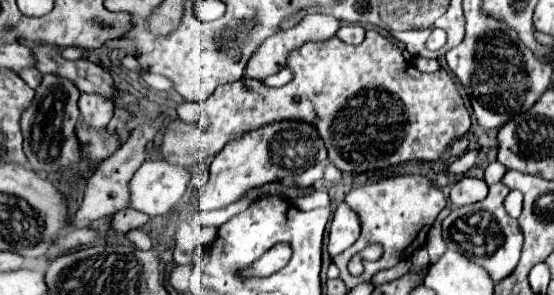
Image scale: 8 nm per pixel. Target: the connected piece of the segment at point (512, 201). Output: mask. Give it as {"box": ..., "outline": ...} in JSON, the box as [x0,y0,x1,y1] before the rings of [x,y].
{"box":[504,191,522,219],"outline":[[[510,191],[508,197],[504,199],[504,207],[506,207],[506,211],[508,211],[510,217],[514,217],[514,219],[520,217],[520,211],[522,211],[522,193]]]}

